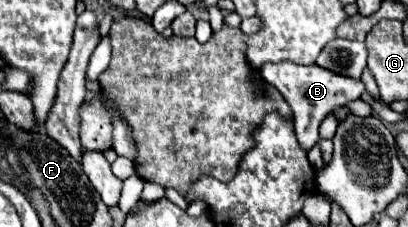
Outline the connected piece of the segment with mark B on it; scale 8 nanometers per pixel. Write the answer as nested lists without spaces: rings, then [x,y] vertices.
[[[287,60],[265,62],[259,68],[259,72],[261,72],[261,78],[269,86],[277,88],[279,94],[285,98],[285,102],[291,106],[293,118],[295,118],[295,132],[297,132],[297,138],[305,150],[311,150],[317,144],[319,124],[327,114],[331,114],[339,106],[345,106],[347,102],[361,98],[361,94],[365,92],[365,86],[361,80],[351,80],[347,76],[333,74],[333,72],[329,72],[317,64],[301,66],[301,64],[293,64]]]

